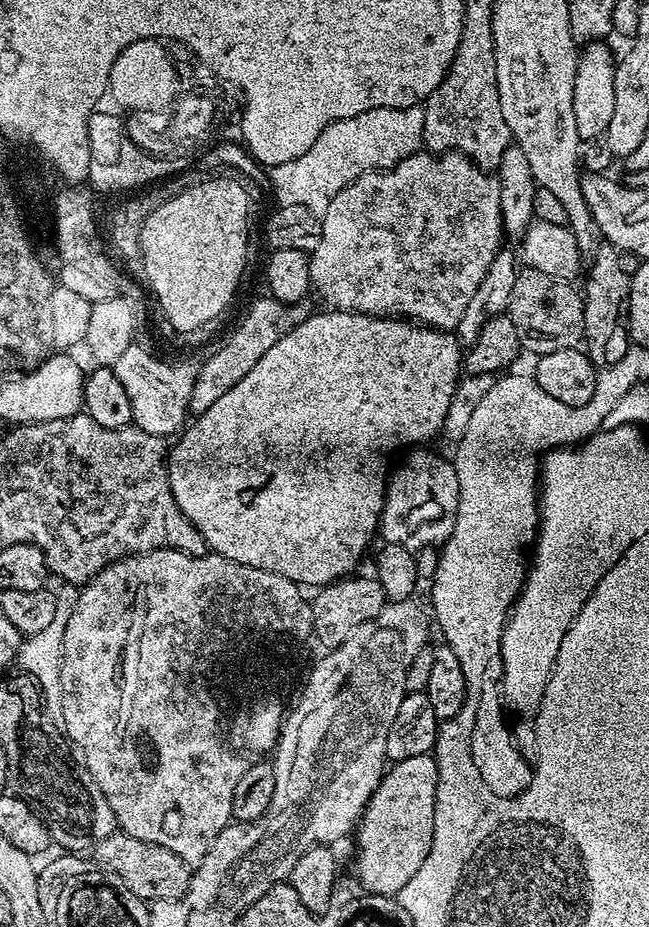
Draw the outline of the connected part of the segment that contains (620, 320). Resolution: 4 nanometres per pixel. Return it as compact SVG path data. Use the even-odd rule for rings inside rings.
M604 242L597 247L596 253L590 258L586 275L583 277L584 288L584 339L583 347L588 353L590 362L597 369L603 370L620 362L628 352L628 277L629 269L620 265L621 253L613 244ZM588 272L588 277L587 276Z

